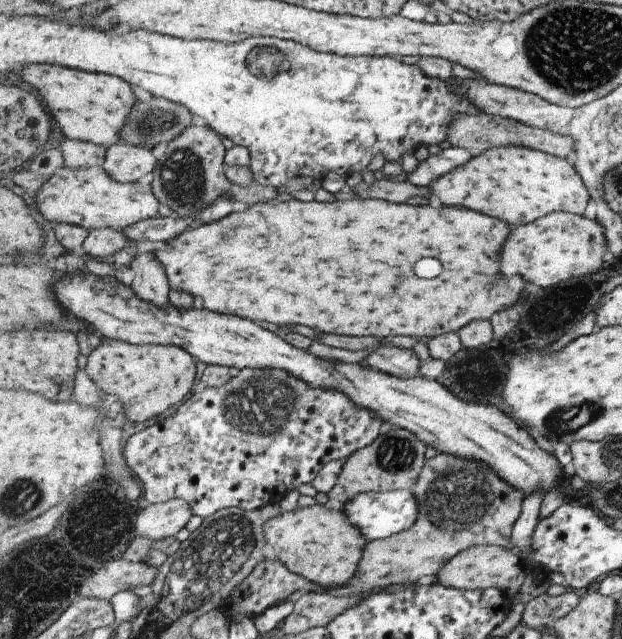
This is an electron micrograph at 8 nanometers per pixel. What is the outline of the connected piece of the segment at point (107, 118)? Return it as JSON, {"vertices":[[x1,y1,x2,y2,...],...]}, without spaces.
{"vertices":[[53,63,29,65,20,73,21,79,49,102,49,109,67,138,93,141,107,149,123,140,123,129,139,103,138,90,125,78]]}

